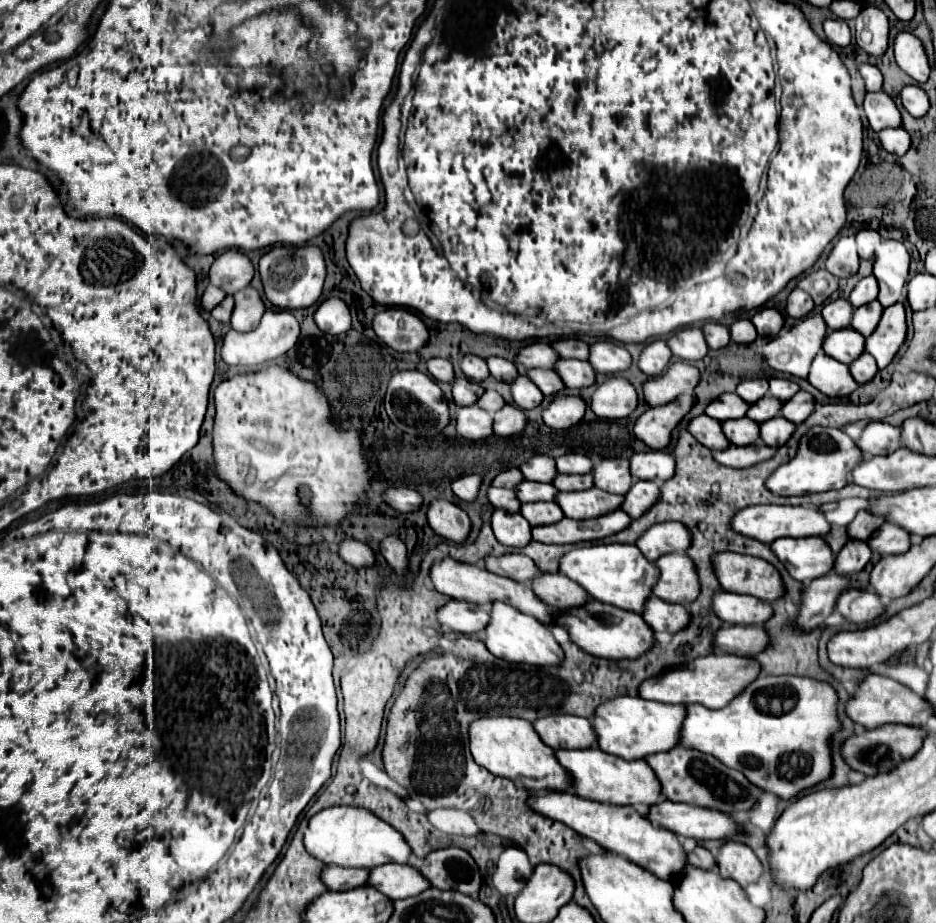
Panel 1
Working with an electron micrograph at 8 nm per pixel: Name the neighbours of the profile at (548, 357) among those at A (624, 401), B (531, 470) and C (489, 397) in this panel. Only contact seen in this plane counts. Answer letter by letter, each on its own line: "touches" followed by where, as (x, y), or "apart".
A: apart
B: apart
C: apart

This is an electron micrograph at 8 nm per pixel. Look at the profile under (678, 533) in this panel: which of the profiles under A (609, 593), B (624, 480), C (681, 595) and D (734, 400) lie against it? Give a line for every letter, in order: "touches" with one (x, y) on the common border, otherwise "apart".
A: touches (642, 553)
B: apart
C: touches (669, 552)
D: apart

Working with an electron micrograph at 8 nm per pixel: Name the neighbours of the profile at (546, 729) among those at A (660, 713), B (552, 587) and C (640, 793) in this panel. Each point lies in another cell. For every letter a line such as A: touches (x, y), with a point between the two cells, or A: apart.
A: touches (593, 731)
B: apart
C: touches (574, 749)

